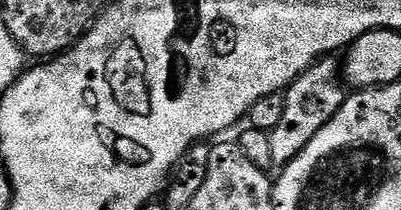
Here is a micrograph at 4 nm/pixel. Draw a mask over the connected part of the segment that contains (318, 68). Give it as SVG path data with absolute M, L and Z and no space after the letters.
M330 55L316 60L286 88L283 96L285 110L281 110L281 122L277 122L277 126L271 128L269 138L276 169L281 170L286 164L293 162L293 158L297 158L297 154L301 154L301 150L305 150L305 146L313 142L321 126L328 124L333 114L341 110L345 91L343 92L344 85L339 81L341 64L338 59L336 61L335 59L334 55Z

